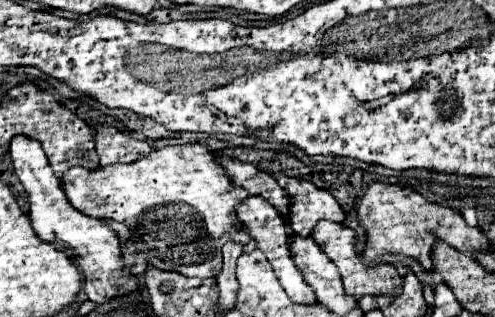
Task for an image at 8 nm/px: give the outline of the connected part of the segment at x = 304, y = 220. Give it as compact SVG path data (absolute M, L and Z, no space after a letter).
M277 172L273 176L281 184L281 188L289 192L291 198L289 224L299 236L305 238L311 236L319 220L331 220L337 224L345 222L345 212L327 190L321 190L311 182L289 178L283 172Z

